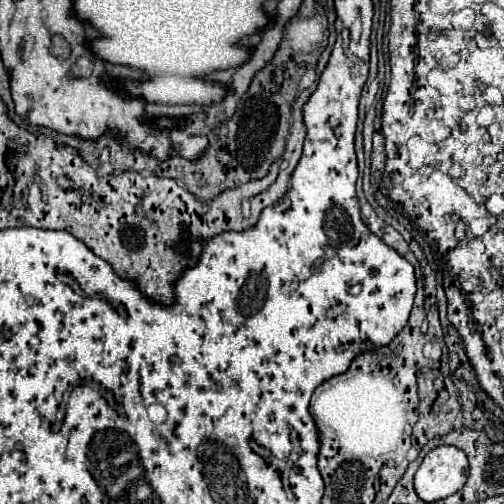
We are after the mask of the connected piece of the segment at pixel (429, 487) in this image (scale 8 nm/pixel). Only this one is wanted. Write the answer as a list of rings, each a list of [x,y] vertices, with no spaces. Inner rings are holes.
[[[442,444],[432,448],[424,456],[414,476],[414,488],[424,502],[434,502],[458,492],[464,486],[466,478],[468,478],[466,454],[456,446]]]

